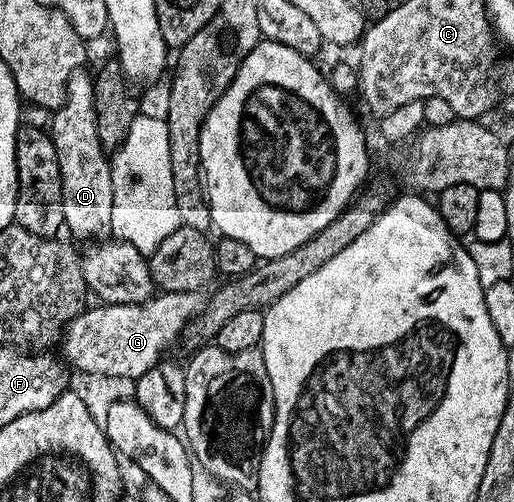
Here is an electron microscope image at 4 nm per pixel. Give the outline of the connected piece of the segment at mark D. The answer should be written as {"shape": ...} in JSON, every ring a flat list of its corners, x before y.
{"shape":[[77,72,68,79,68,84,64,87,64,103,51,115,50,133,54,140,54,148,58,148,58,168,62,176,62,212,67,233,72,233,73,239,104,240,112,234,110,220,110,215,114,213,112,164,109,155,102,148,102,140,98,138,98,120,94,112,94,88,92,87,94,78,91,73,84,73]]}

